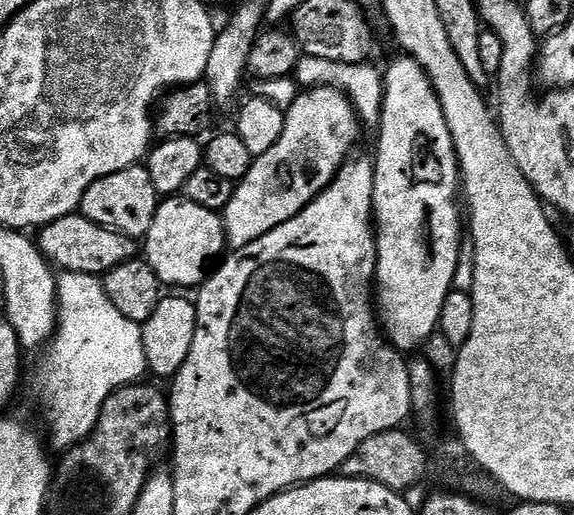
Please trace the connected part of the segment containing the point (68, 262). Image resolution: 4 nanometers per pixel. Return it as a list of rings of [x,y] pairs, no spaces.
[[[80,213],[59,217],[46,223],[40,228],[38,235],[41,236],[36,236],[35,242],[41,250],[41,256],[58,272],[70,271],[103,277],[111,269],[138,258],[139,255],[138,240],[121,231],[113,231],[110,227],[99,225]]]

